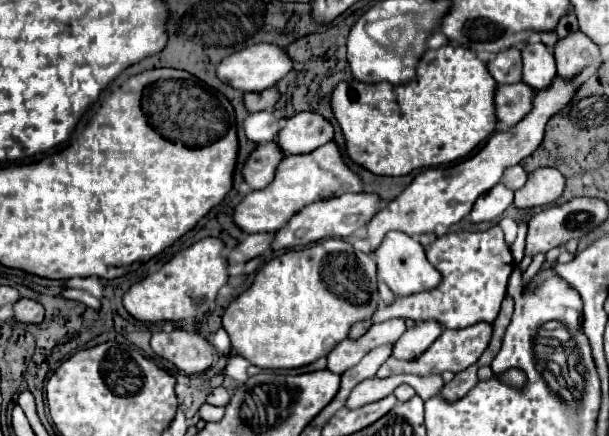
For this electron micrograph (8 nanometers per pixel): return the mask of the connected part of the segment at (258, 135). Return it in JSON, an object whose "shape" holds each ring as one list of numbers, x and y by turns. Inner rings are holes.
{"shape":[[260,111,250,113,244,119,244,133,254,143,268,143,274,141,278,131,282,127,282,121,272,111]]}

